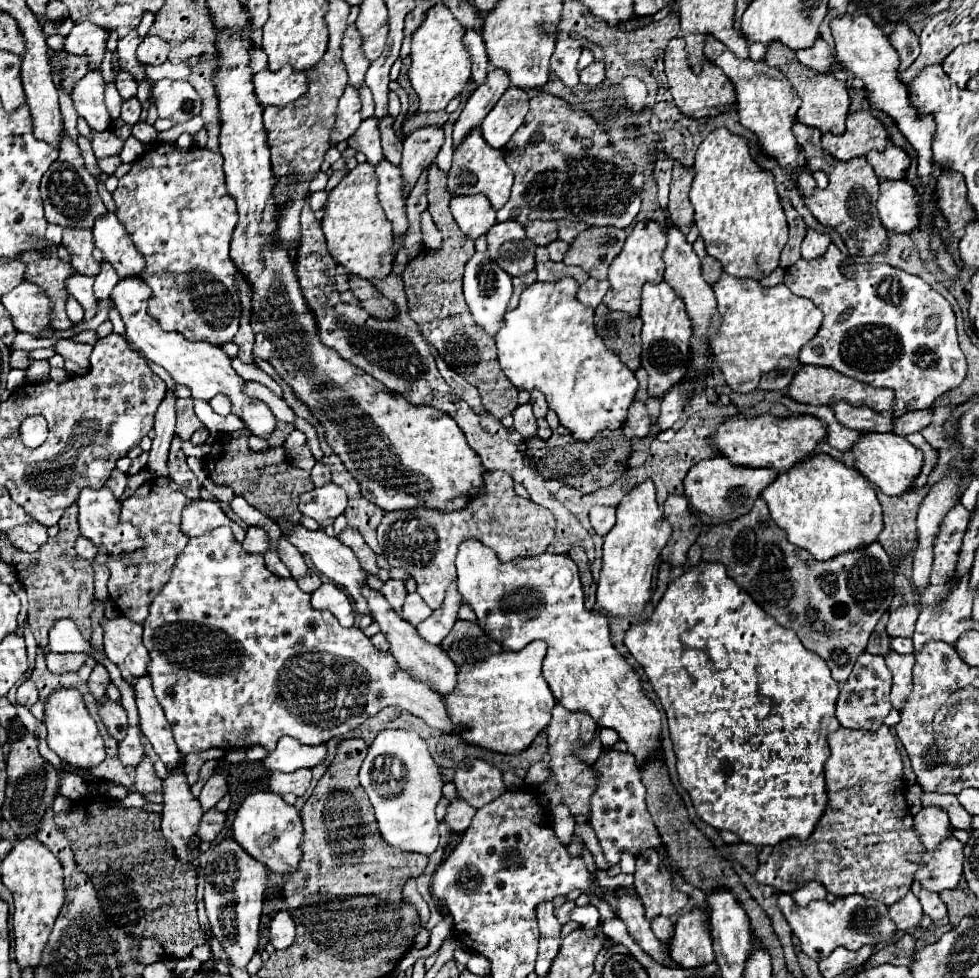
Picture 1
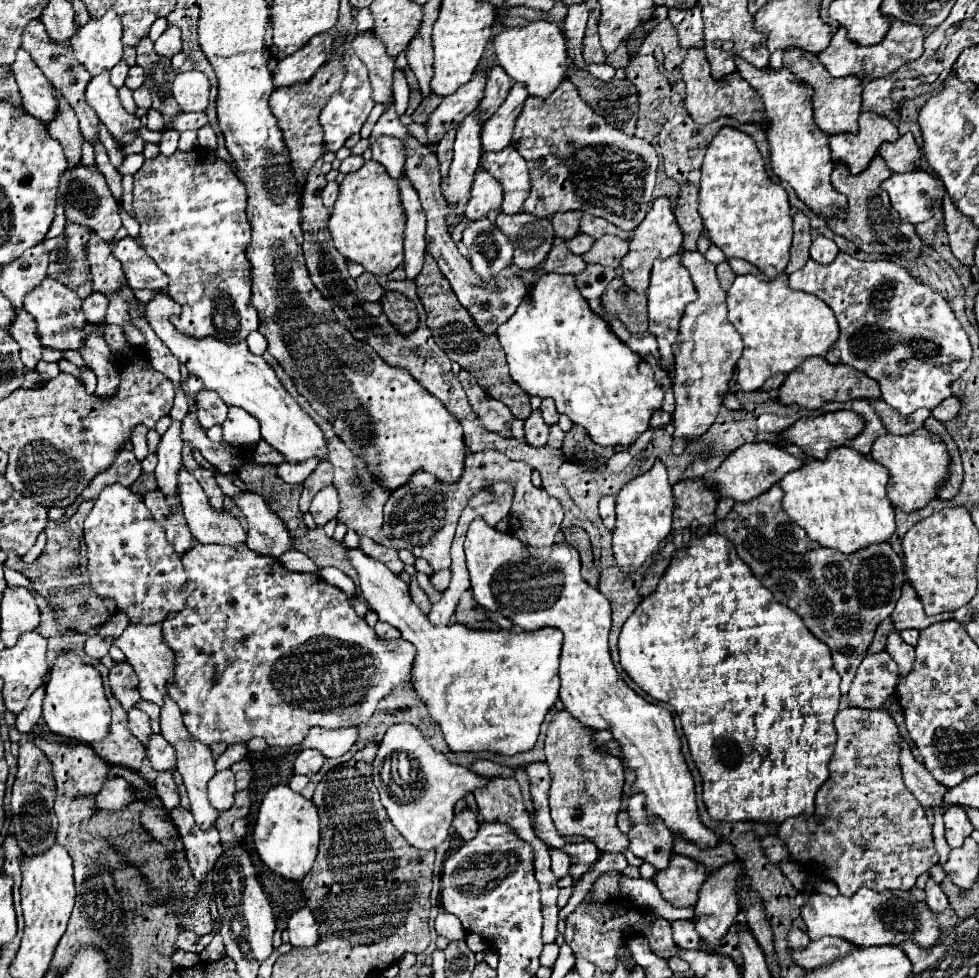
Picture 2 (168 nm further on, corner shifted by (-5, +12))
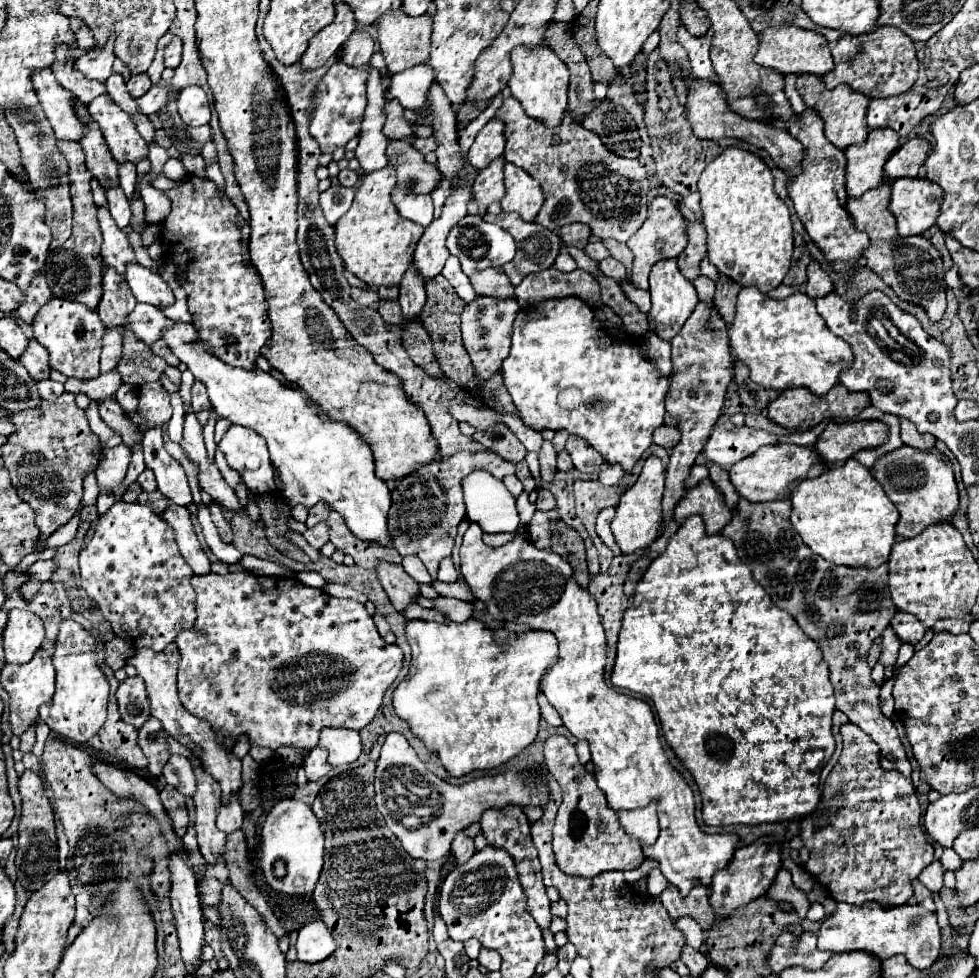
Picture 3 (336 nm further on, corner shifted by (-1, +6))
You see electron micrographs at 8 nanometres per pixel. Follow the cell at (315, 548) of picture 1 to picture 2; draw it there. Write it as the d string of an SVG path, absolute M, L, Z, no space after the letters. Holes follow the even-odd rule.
M344 549L358 573L368 607L380 621L396 627L416 647L412 687L442 727L450 751L494 751L516 755L530 751L548 709L558 701L558 657L562 633L554 627L538 631L476 631L460 623L430 625L412 605L408 585L362 549Z

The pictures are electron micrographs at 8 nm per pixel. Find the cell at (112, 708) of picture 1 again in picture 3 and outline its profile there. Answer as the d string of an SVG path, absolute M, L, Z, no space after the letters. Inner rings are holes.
M148 719L148 723L138 731L138 743L148 757L148 771L156 777L162 775L164 765L170 759L170 751L166 751L166 733L158 719Z

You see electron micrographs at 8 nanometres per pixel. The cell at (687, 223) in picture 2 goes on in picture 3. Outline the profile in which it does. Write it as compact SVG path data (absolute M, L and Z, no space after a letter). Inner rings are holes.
M700 221L688 223L688 247L678 255L678 267L688 281L700 275L700 261L706 257L706 231Z

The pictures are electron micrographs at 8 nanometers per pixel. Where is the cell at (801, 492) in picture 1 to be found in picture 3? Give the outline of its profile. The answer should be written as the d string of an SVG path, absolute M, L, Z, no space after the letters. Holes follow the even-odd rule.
M856 459L844 463L844 467L828 469L824 475L816 479L804 479L792 491L790 501L792 501L792 517L790 517L792 527L802 537L804 545L808 545L814 553L822 555L826 561L846 567L880 567L882 563L888 561L896 537L898 511L894 503L886 497L880 483L872 477L870 469L866 469Z

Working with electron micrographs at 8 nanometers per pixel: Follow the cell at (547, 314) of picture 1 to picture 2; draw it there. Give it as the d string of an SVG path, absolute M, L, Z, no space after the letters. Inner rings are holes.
M542 275L522 299L516 313L500 325L496 333L506 351L512 379L528 395L538 395L542 399L552 397L558 413L564 413L572 423L582 425L598 445L632 445L636 437L648 429L652 413L662 405L662 389L654 381L650 365L616 337L604 317L590 309L588 301L576 289L574 275Z

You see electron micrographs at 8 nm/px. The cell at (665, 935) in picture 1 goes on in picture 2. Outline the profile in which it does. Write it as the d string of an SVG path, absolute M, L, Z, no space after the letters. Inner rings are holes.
M672 921L672 935L678 947L684 949L698 949L700 937L692 925L692 921Z

